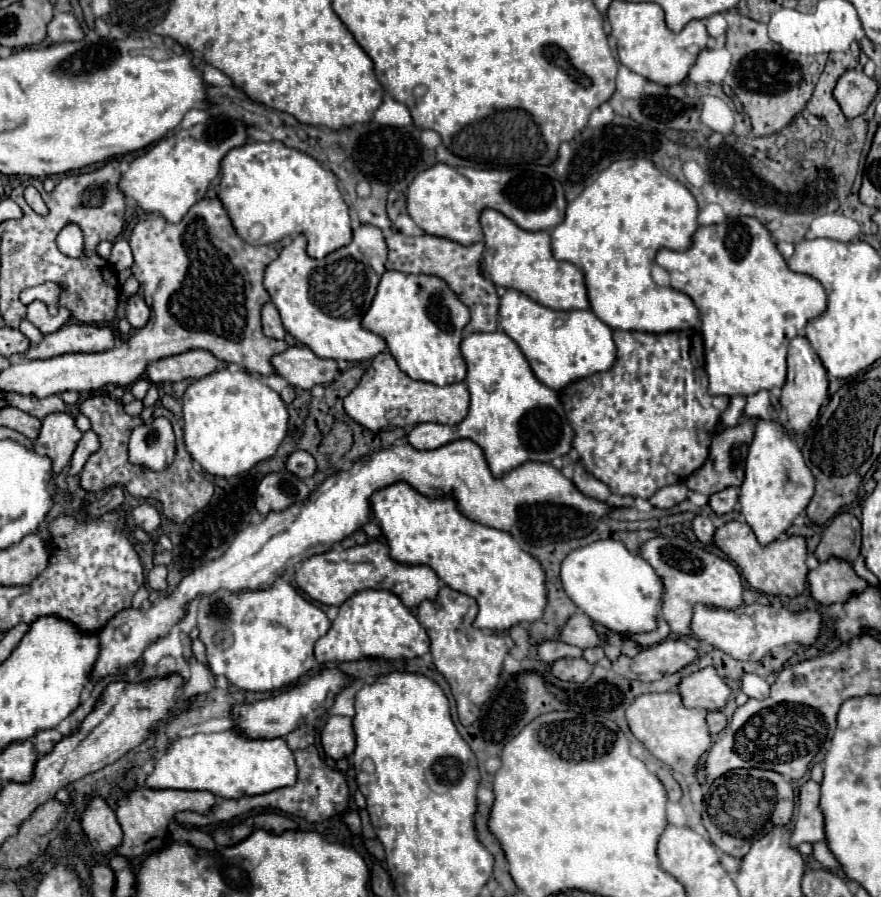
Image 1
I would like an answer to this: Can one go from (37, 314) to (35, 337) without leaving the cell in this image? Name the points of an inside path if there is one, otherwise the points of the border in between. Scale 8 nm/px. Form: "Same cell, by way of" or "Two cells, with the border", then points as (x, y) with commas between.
Two cells, with the border (27, 319), (30, 324), (36, 326), (36, 328), (38, 328), (38, 330), (40, 330), (40, 332), (42, 332), (42, 334), (44, 335)

